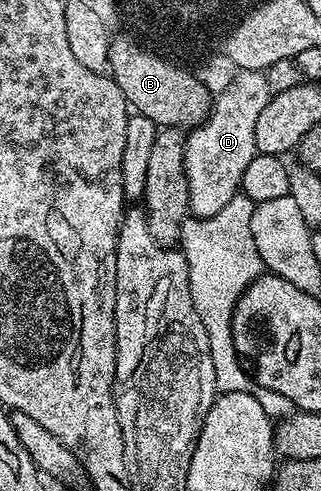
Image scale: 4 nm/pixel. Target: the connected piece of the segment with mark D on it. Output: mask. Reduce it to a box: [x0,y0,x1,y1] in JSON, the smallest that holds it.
[185,70,271,218]

